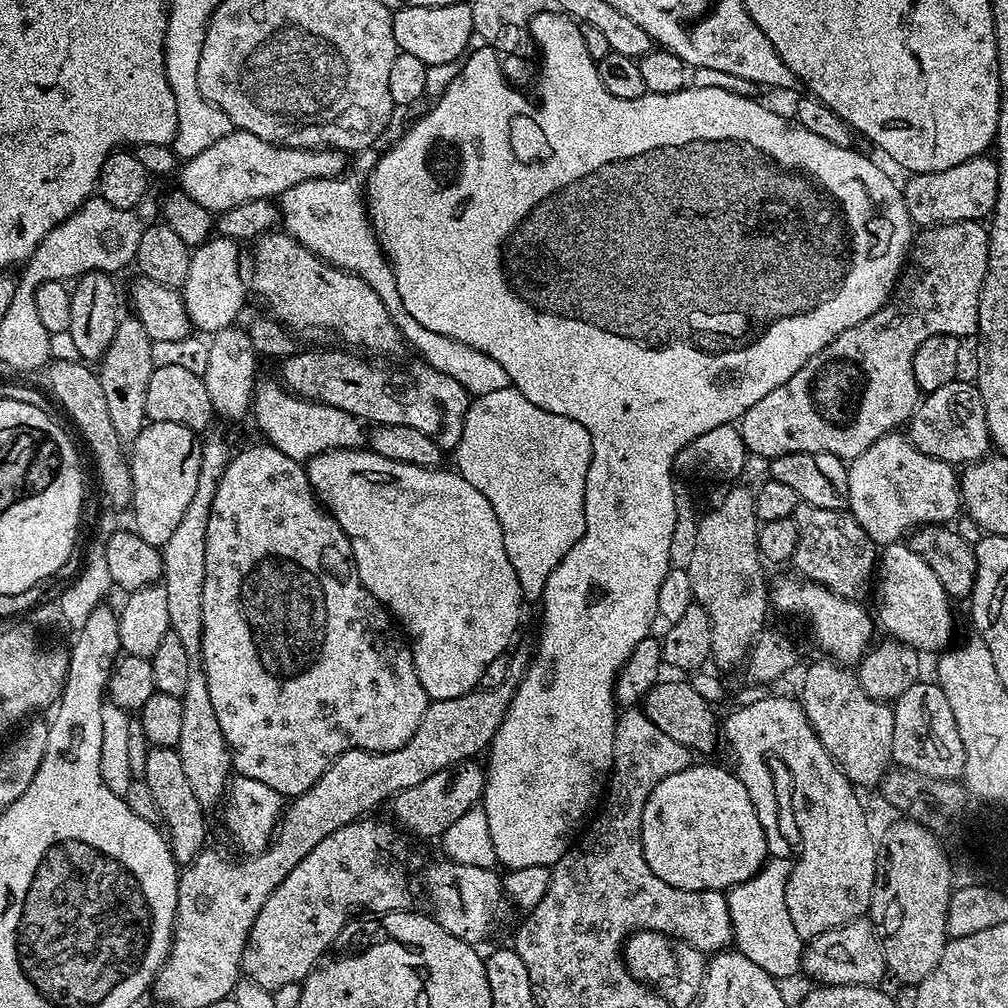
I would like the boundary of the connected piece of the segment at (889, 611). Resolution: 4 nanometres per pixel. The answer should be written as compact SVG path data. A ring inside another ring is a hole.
M897 542L883 547L878 558L878 585L874 596L875 592L874 612L887 635L910 645L921 654L938 654L951 645L954 632L951 597L942 582L935 577L934 570L910 550L907 543Z

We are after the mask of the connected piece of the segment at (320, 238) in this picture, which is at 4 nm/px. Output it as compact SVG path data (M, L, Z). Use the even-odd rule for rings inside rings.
M335 176L334 178L322 178L321 180L315 181L314 188L316 192L312 192L309 196L296 196L300 194L285 194L279 197L278 206L282 211L282 224L286 229L288 235L296 239L296 241L302 246L306 246L306 250L310 250L320 260L326 261L328 264L334 265L336 268L341 268L343 272L354 272L364 277L366 283L368 283L372 289L374 289L379 296L382 298L382 302L386 306L386 310L390 314L390 318L394 316L400 316L400 305L402 300L396 300L396 293L398 292L398 286L396 285L396 274L392 271L391 263L384 251L380 246L380 241L376 235L375 228L372 227L372 221L368 219L368 206L366 203L365 193L362 191L362 184L356 180L348 180L349 178L341 178Z

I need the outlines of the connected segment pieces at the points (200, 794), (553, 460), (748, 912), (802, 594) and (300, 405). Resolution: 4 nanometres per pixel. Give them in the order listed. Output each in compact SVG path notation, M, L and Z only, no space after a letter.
M212 440L209 444L201 443L198 451L200 454L200 469L198 470L198 487L194 490L194 498L190 498L190 506L186 506L186 514L182 514L182 522L178 522L178 530L174 530L174 534L170 534L170 542L166 542L160 548L160 557L164 563L164 574L162 577L162 585L166 590L167 595L167 613L169 614L170 631L178 634L178 638L182 641L182 646L186 649L186 658L190 658L190 674L186 681L186 694L180 697L182 702L182 738L178 745L178 751L182 758L182 770L186 770L186 778L190 781L190 787L194 790L194 798L198 798L200 805L206 810L212 810L212 807L219 805L223 801L230 783L230 777L233 775L234 769L232 767L232 755L228 752L228 747L224 741L222 734L222 726L218 726L218 717L214 714L214 706L210 703L210 690L206 686L206 674L204 673L204 659L200 657L202 654L202 634L204 627L202 626L202 590L206 586L206 526L210 522L210 506L214 506L214 494L218 494L218 484L224 474L230 459L230 451L228 452L228 444L224 440Z
M508 385L506 389L477 396L469 403L462 438L454 456L455 471L466 478L470 486L482 490L494 506L494 514L498 514L508 561L514 566L514 574L518 574L521 597L525 601L539 601L544 595L546 578L586 530L584 491L586 470L592 457L590 434L580 422L534 406L521 391Z
M769 859L757 876L727 893L735 947L750 958L754 966L762 966L766 974L780 982L799 973L804 959L805 941L801 940L798 930L794 930L790 910L786 910L786 882L792 865L791 859Z
M784 576L781 580L771 581L771 607L775 611L777 608L780 612L793 612L794 615L801 616L808 623L813 638L820 643L820 648L824 651L821 653L825 657L845 666L859 665L860 659L866 655L874 643L874 637L872 637L873 613L869 609L868 613L863 608L865 605L859 600L848 600L845 596L832 592L826 586L815 584L813 580L792 576Z
M272 380L257 383L252 397L251 415L256 415L256 424L260 427L260 432L265 441L273 444L286 458L294 458L301 462L314 459L318 454L329 452L335 448L359 448L365 443L366 432L361 421L355 416L346 414L346 410L338 410L334 406L319 404L317 400L305 400L303 396L294 396L287 391L283 383Z

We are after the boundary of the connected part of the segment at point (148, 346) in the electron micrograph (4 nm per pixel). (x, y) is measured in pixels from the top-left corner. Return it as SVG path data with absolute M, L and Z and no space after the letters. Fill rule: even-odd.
M135 318L121 319L103 360L98 364L98 375L102 382L102 395L106 398L106 407L118 438L125 446L130 446L138 438L148 420L148 391L150 374L154 367L152 361L154 342L146 334L146 326Z

